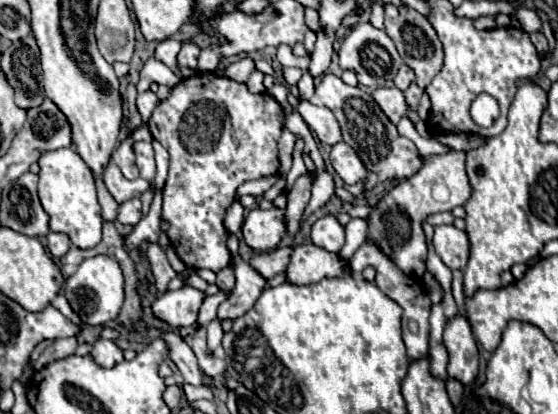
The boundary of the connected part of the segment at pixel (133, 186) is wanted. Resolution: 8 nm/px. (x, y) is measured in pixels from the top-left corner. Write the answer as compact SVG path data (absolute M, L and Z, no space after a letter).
M115 163L107 165L103 179L105 179L105 185L107 185L109 193L113 195L113 199L117 203L125 203L125 201L129 201L133 197L139 197L145 189L149 189L149 181L145 181L141 177L133 179L133 181L125 179Z

